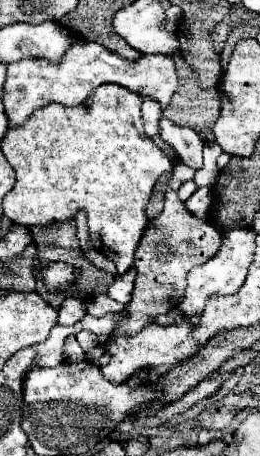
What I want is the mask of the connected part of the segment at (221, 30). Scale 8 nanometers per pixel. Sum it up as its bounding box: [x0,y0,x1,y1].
[212,25,230,53]

